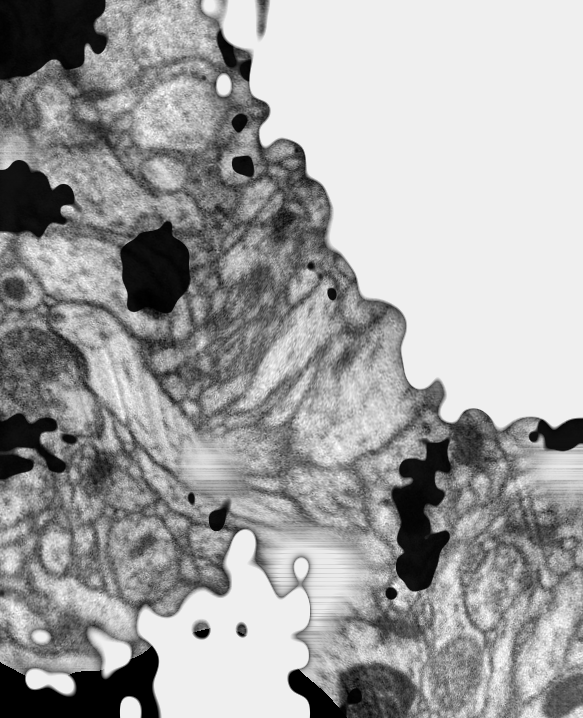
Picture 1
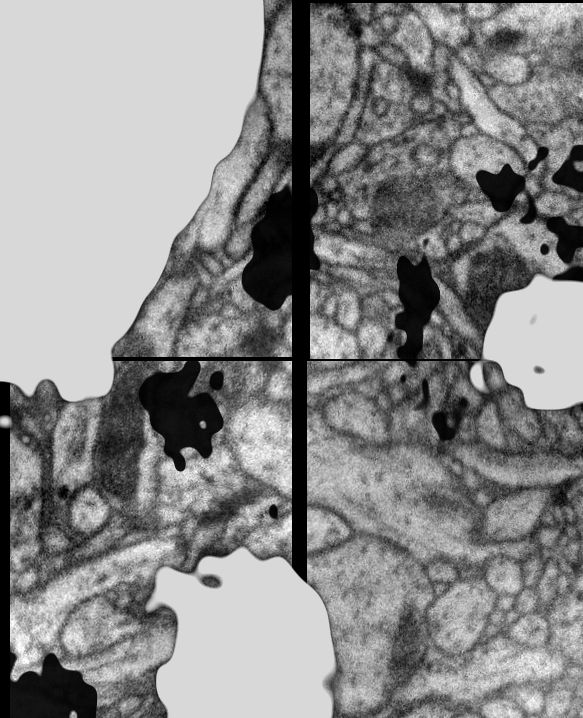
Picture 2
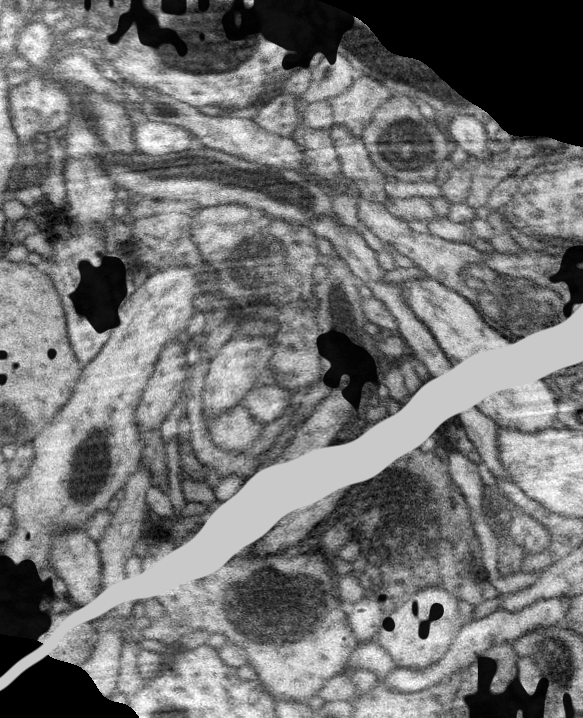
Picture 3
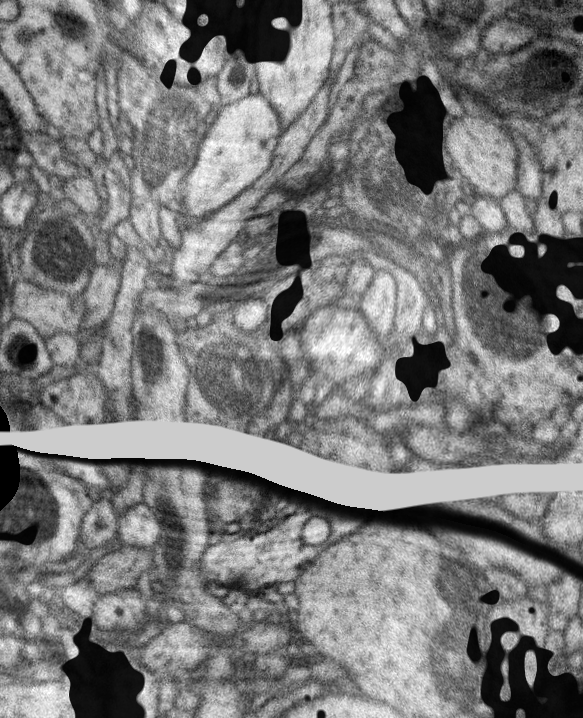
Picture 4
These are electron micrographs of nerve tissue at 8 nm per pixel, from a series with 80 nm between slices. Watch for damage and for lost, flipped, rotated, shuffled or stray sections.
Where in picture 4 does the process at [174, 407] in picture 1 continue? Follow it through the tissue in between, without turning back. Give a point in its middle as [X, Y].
[234, 156]

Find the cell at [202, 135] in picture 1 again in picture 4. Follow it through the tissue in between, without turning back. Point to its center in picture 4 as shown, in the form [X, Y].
[483, 155]

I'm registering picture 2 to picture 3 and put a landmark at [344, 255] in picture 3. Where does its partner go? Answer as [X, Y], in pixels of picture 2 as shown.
[190, 297]

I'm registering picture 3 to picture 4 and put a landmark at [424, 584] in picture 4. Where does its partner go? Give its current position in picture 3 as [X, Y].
[14, 388]

